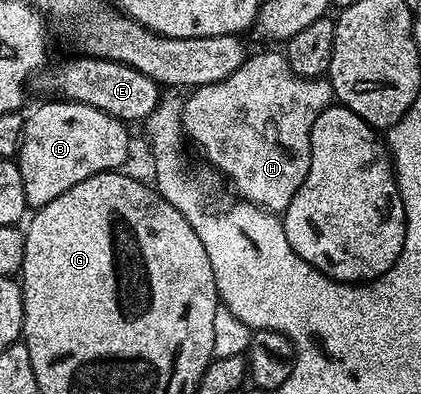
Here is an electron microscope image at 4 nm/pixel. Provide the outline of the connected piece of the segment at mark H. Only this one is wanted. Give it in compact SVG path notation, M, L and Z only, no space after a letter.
M252 53L224 82L194 87L183 104L183 132L199 145L199 150L224 174L231 178L238 197L268 212L286 210L289 200L307 175L311 163L311 133L321 112L332 105L330 81L303 78L291 70L286 57L279 54Z

